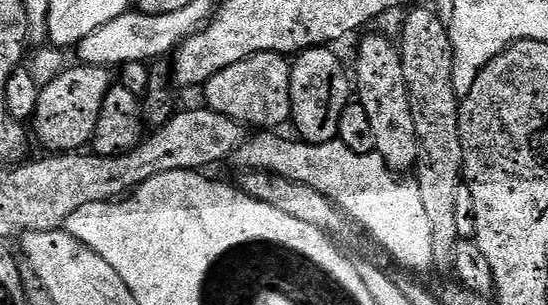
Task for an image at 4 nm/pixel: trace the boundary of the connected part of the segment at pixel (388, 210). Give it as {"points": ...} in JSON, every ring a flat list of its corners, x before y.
{"points":[[263,130,255,135,259,136,253,137,252,140,251,137,244,139,243,145,234,154,234,163,239,163,240,169,252,172,272,172,281,178,289,178,293,182,313,186,313,190,321,190,334,204,339,205,348,220,358,227,360,224,393,259,400,260,411,268,428,267,430,269,434,265,433,229,429,227,429,217,425,215,425,202,421,202,419,185,414,179,400,178,392,172,378,152,373,151,364,156,358,156,337,138,324,144,308,144,296,142,294,139,293,141,282,140,281,137,275,136,279,134,271,130]]}

